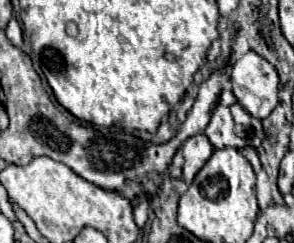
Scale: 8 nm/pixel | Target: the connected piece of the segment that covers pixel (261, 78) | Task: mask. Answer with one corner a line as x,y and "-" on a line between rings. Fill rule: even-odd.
246,52
230,66
230,82
236,102
258,120
270,116
278,104
278,74
256,52

